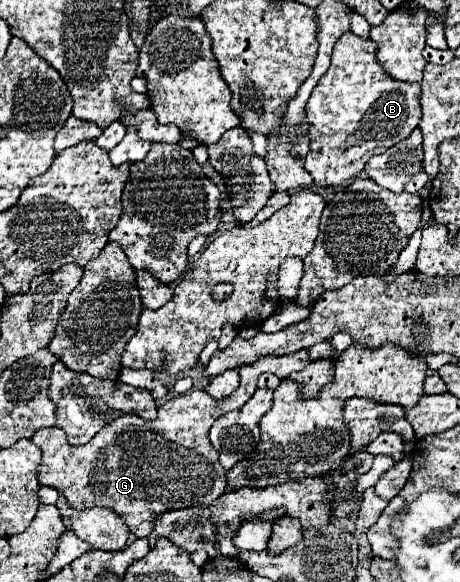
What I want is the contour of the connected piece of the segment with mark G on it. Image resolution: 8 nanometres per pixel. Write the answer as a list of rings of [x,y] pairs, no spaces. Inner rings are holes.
[[[307,350],[287,356],[267,356],[255,364],[243,366],[241,384],[223,400],[215,400],[203,390],[193,390],[165,402],[159,408],[157,420],[143,420],[135,414],[115,418],[83,446],[69,446],[65,432],[57,426],[43,428],[31,438],[41,450],[37,480],[39,484],[61,490],[69,506],[75,510],[95,506],[111,508],[123,518],[135,538],[145,538],[151,534],[151,516],[187,506],[209,504],[225,492],[225,468],[219,464],[219,456],[207,438],[211,424],[219,416],[241,408],[253,396],[259,374],[271,372],[283,380],[289,378],[291,372],[303,370],[309,362]]]

